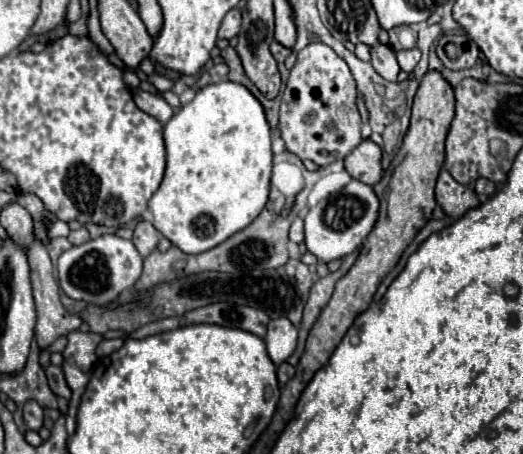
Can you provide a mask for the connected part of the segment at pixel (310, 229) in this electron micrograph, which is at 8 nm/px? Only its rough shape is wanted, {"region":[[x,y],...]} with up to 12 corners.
{"region":[[352,179],[304,219],[324,263],[362,245],[378,219],[374,189]]}

